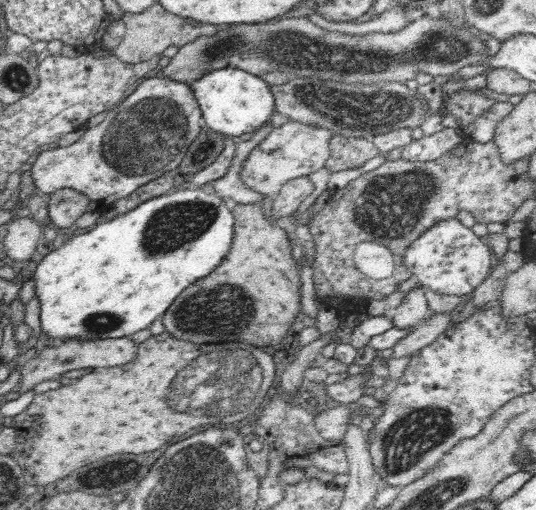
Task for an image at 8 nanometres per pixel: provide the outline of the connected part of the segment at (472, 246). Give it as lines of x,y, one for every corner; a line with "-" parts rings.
456,218
439,220
406,248
404,264
421,286
437,294
462,296
471,293
491,272
489,244

